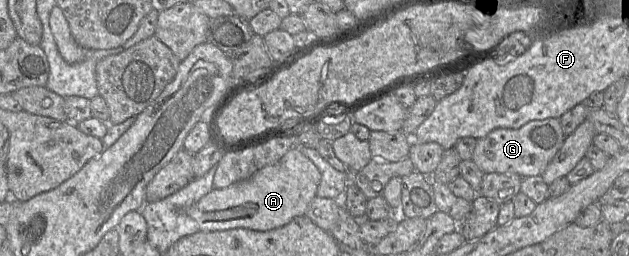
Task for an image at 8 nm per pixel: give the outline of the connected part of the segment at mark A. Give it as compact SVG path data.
M291 148L278 162L266 166L252 177L222 189L213 188L186 209L200 231L214 232L245 228L259 232L278 229L294 218L304 216L317 196L321 173L298 148Z

